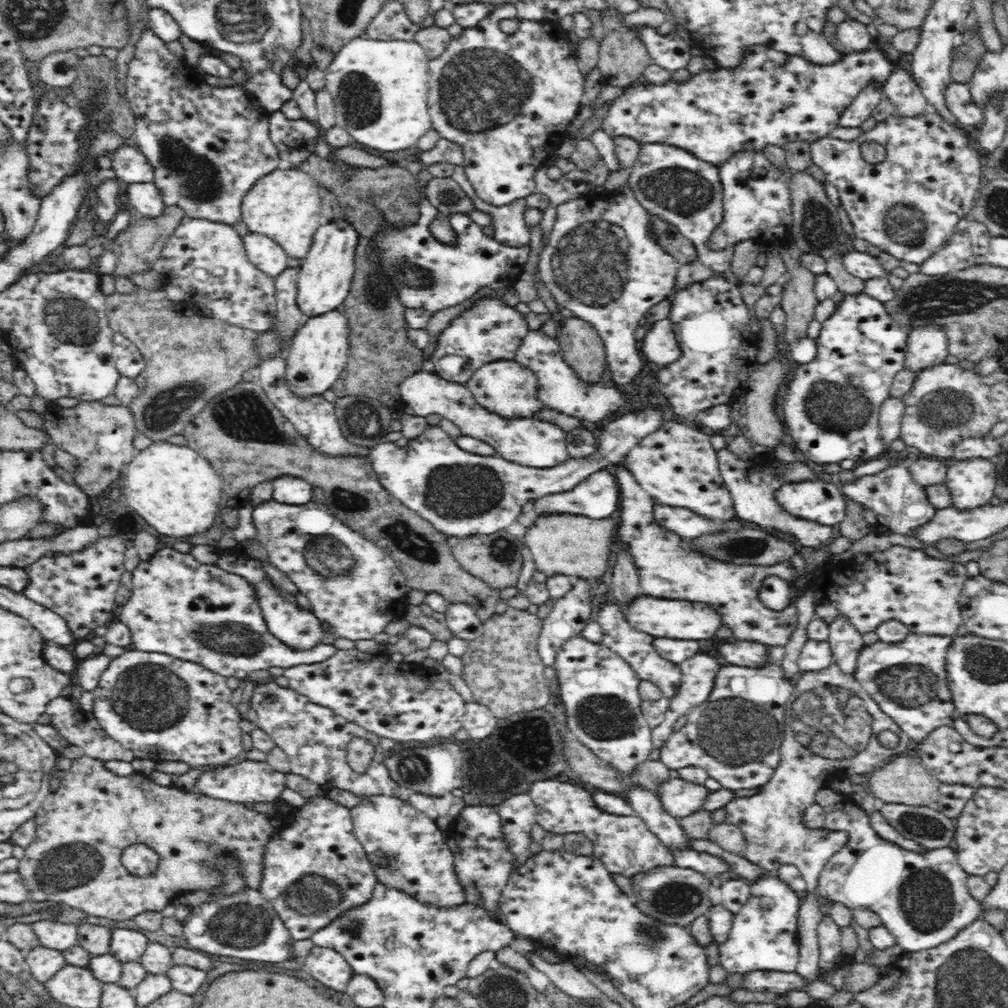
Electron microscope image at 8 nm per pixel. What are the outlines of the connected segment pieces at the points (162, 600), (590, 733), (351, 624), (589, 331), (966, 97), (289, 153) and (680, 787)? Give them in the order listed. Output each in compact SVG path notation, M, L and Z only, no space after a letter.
M162 548L162 550L158 550L158 552L156 552L151 558L148 558L148 560L140 561L138 567L133 571L132 596L125 607L115 607L114 616L116 620L122 621L130 627L133 634L133 644L131 648L141 650L142 652L167 654L179 660L202 664L206 666L206 668L222 674L222 676L235 676L241 680L248 679L249 673L254 670L267 670L274 666L278 666L278 668L286 670L300 664L322 663L326 660L330 660L330 658L334 658L336 653L340 651L340 649L336 648L334 645L323 643L321 646L313 648L312 651L294 651L288 648L278 637L274 636L273 633L270 632L269 625L265 619L265 613L262 610L261 590L258 590L258 586L254 585L254 582L251 582L244 576L227 571L222 574L210 564L200 564L192 554L182 554L182 552L174 550L174 548Z
M580 637L570 639L558 654L556 679L559 686L558 693L565 705L567 713L567 726L576 736L576 739L586 745L598 758L621 768L622 772L634 770L638 764L648 758L653 749L651 741L651 726L646 722L640 710L641 696L638 694L639 676L631 667L612 649L603 643L594 644Z
M273 498L253 507L253 524L257 533L255 540L262 543L269 555L267 564L277 567L293 580L310 602L311 611L326 622L337 637L372 640L376 634L385 632L390 621L402 618L410 590L405 574L388 554L344 525L328 507L313 501L301 505L282 504Z
M578 317L565 318L556 338L562 349L562 358L581 377L582 380L598 382L602 372L606 370L605 350L599 333L585 320Z
M952 82L946 92L946 103L954 117L969 129L982 128L986 124L983 107L973 99L973 90L969 85Z
M277 111L269 116L269 135L277 146L279 157L289 168L316 152L318 136L323 133L317 124L304 120L288 120Z
M672 779L661 784L661 804L676 819L706 811L706 804L713 792L705 785Z

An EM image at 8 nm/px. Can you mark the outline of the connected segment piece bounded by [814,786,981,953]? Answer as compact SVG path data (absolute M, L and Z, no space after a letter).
M829 786L819 788L814 794L815 804L824 810L824 832L836 831L848 835L846 844L836 853L820 871L814 888L814 894L820 894L836 904L842 904L851 911L870 911L882 921L894 939L897 952L928 951L956 936L966 925L981 918L979 900L976 900L967 887L969 874L960 864L954 847L937 848L934 850L905 849L899 844L882 838L870 822L855 799L849 794L836 792Z

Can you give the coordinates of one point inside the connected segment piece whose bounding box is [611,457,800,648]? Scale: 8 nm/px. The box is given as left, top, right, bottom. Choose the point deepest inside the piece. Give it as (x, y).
(668, 571)

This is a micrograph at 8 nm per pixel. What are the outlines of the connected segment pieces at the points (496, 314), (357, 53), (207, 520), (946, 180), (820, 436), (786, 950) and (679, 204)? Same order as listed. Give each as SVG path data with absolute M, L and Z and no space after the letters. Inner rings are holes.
M500 298L483 299L441 332L437 349L430 359L442 378L465 384L481 366L514 359L528 332L528 324L522 313L502 304Z
M356 38L344 45L323 71L326 89L334 98L335 124L344 127L362 146L382 152L416 146L418 140L433 129L428 116L429 62L426 52L415 41Z
M154 442L126 465L120 478L122 499L156 532L188 540L203 535L214 525L222 496L221 480L200 454L184 446Z
M932 111L920 118L890 116L871 131L862 132L855 141L833 137L820 139L811 146L811 158L826 174L826 182L838 190L841 206L846 208L854 223L856 236L868 240L900 261L919 265L946 246L957 224L975 207L982 186L980 153L966 146L966 138L944 124ZM866 142L884 146L887 150L885 160L875 165L864 161L860 146Z
M864 291L846 294L834 313L821 324L821 332L815 338L816 358L808 364L800 364L792 380L782 394L782 416L788 439L800 450L812 465L819 468L823 463L840 463L842 460L871 461L888 447L879 420L882 405L891 397L890 389L897 374L905 370L908 339L912 329L889 313L885 303Z
M777 876L757 880L751 885L752 896L746 906L734 915L730 932L726 934L724 942L719 943L718 963L729 975L745 975L754 971L776 971L796 973L800 958L798 919L803 895L795 892Z
M642 143L629 182L638 202L652 217L670 224L678 234L694 243L702 264L716 272L732 270L734 245L724 246L723 250L713 250L710 246L712 232L728 219L725 190L718 165L700 160L683 148L662 143Z

